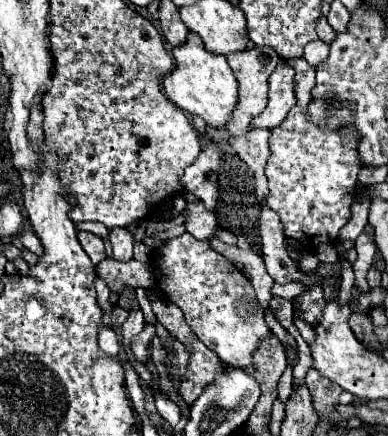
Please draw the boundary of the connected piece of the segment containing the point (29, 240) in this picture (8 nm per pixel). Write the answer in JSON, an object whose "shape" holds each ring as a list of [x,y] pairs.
{"shape":[[[24,230],[24,232],[20,232],[20,240],[22,240],[24,248],[28,248],[30,252],[34,252],[36,256],[42,256],[42,254],[44,254],[44,246],[42,246],[40,238],[38,238],[32,230]]]}

